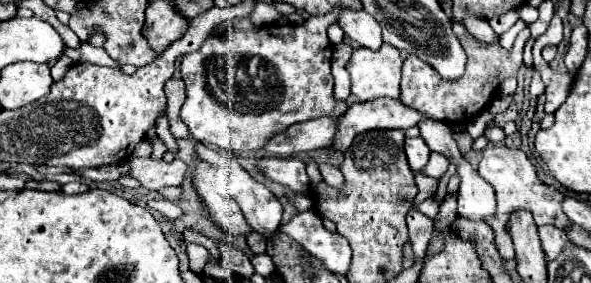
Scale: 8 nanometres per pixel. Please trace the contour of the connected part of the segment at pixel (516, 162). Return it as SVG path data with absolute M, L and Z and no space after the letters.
M487 145L487 149L483 151L483 159L479 163L479 175L491 183L491 187L497 193L497 211L495 217L491 217L491 221L485 221L493 233L495 233L495 247L499 251L499 255L503 255L503 259L513 259L515 253L509 249L509 237L507 237L507 223L511 217L511 211L519 211L525 209L535 217L537 225L555 225L559 229L565 229L571 221L567 219L567 215L561 211L561 201L563 201L563 193L557 191L553 185L543 183L537 177L537 171L533 167L533 163L529 161L529 157L521 151L521 149L509 149L509 147L499 147L499 145Z

